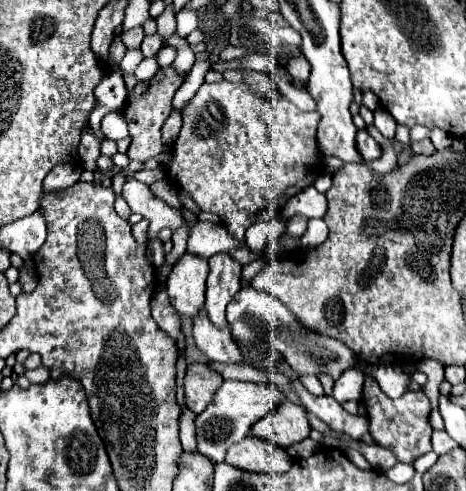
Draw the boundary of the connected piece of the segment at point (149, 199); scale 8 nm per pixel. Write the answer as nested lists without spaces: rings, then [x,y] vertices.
[[[126,180],[124,186],[122,186],[122,196],[124,200],[128,202],[128,206],[132,208],[132,212],[138,212],[142,214],[144,218],[150,220],[150,228],[146,232],[146,240],[148,242],[156,242],[160,240],[158,238],[158,232],[162,228],[180,228],[184,224],[184,218],[178,210],[170,208],[166,202],[158,200],[150,188],[138,180]]]

